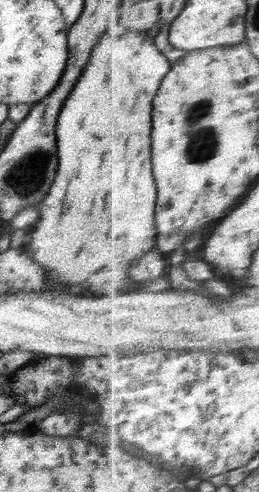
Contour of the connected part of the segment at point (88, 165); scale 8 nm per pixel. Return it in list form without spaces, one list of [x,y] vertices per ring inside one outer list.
[[[107,31],[93,46],[81,77],[61,105],[56,122],[59,170],[45,198],[49,204],[39,208],[31,242],[23,250],[47,269],[49,281],[65,284],[73,294],[87,290],[93,296],[105,296],[133,290],[133,282],[127,282],[133,260],[153,252],[158,246],[160,187],[153,174],[153,102],[172,70],[173,63],[159,50],[149,31]]]

